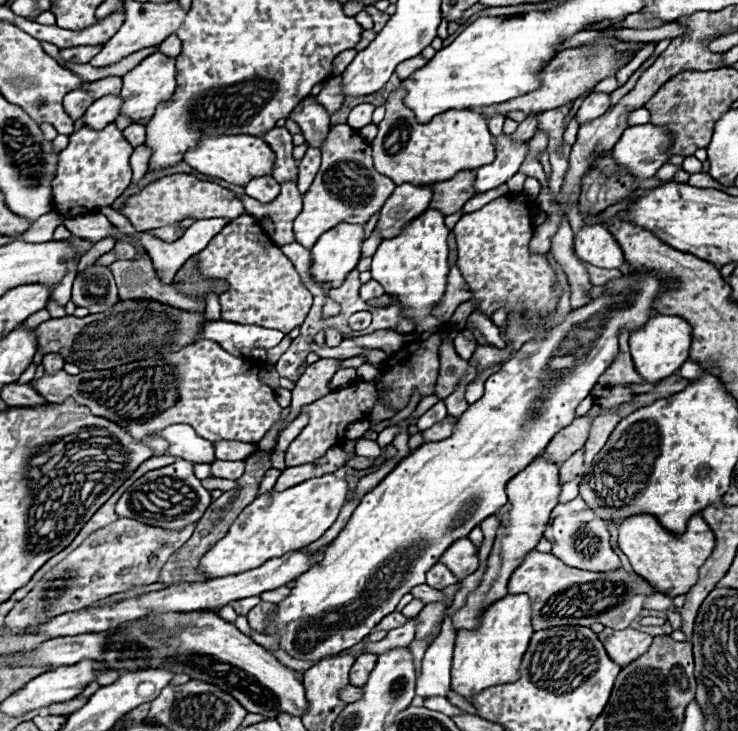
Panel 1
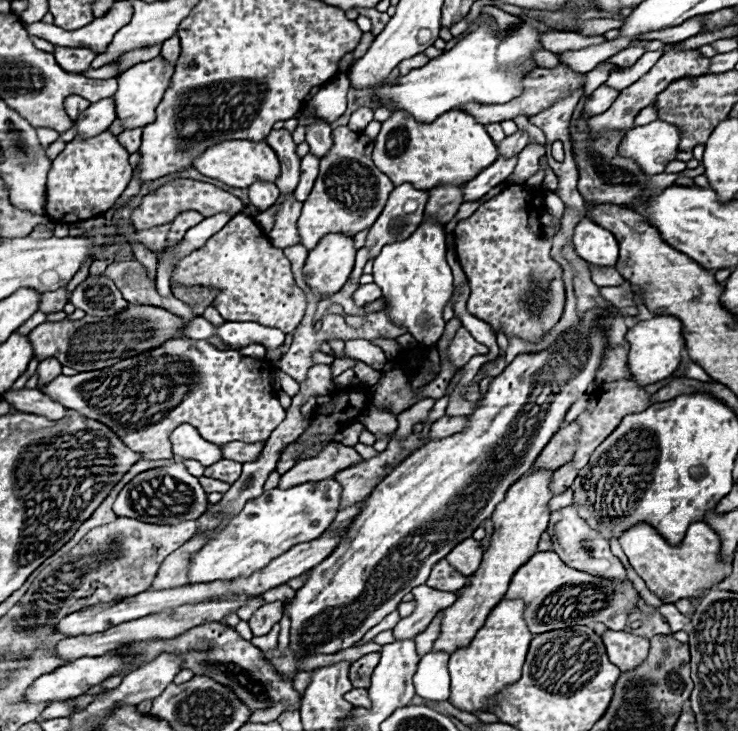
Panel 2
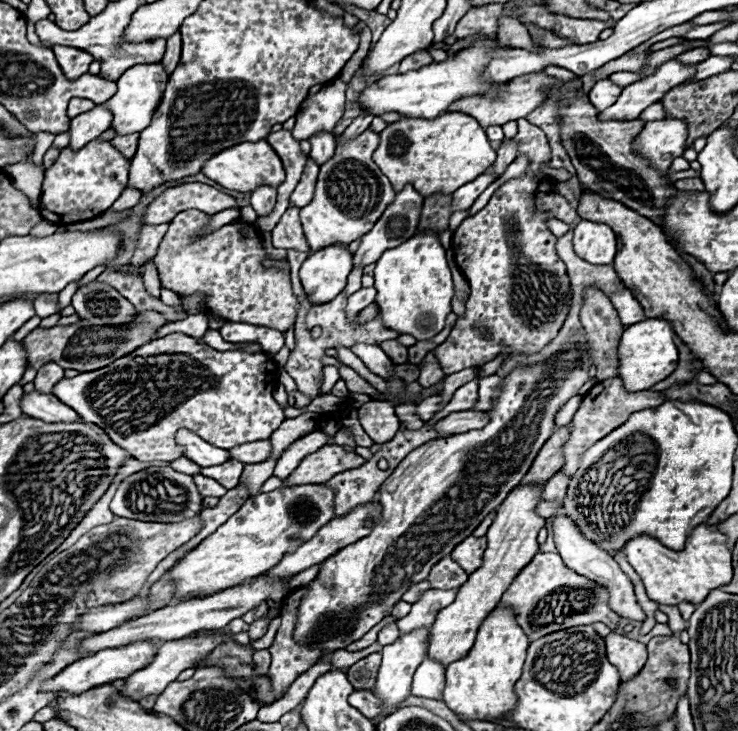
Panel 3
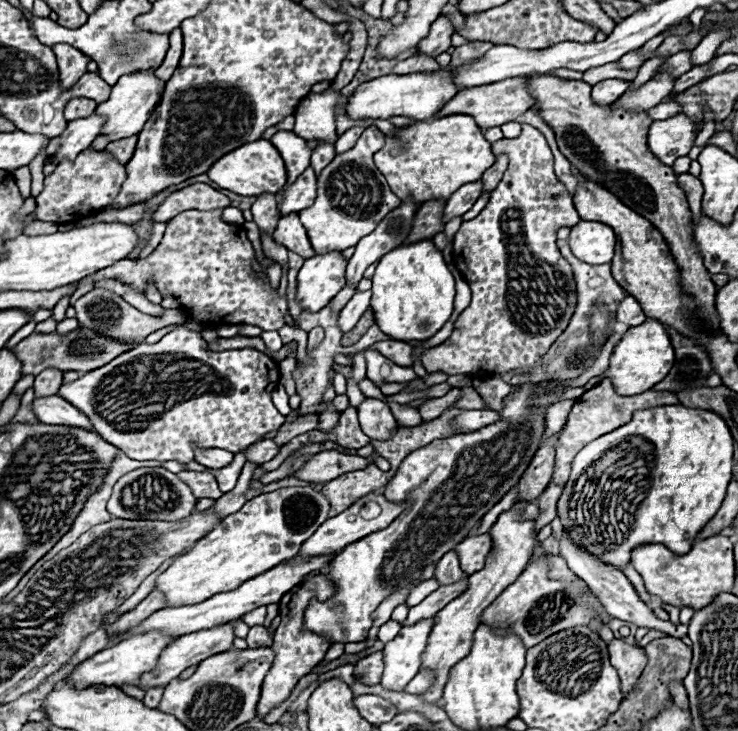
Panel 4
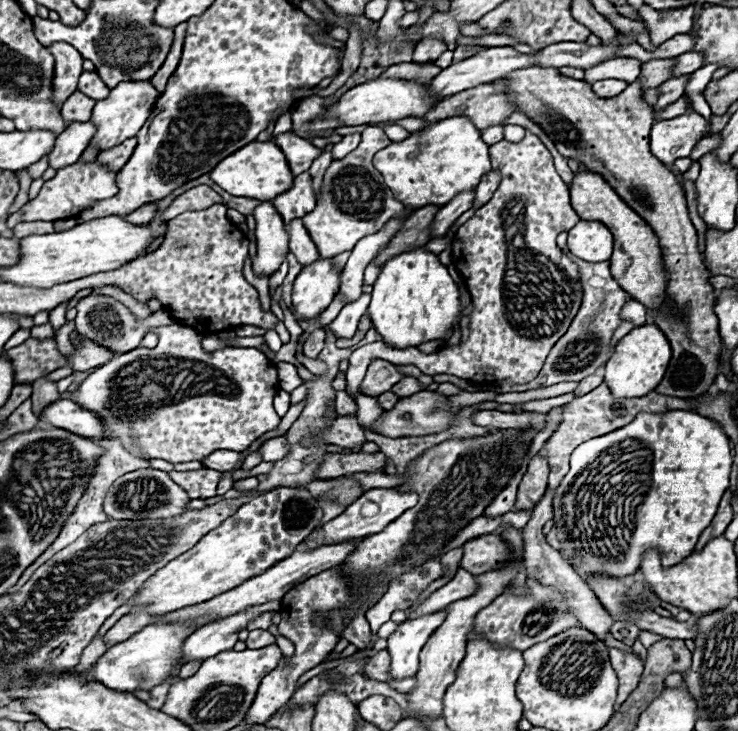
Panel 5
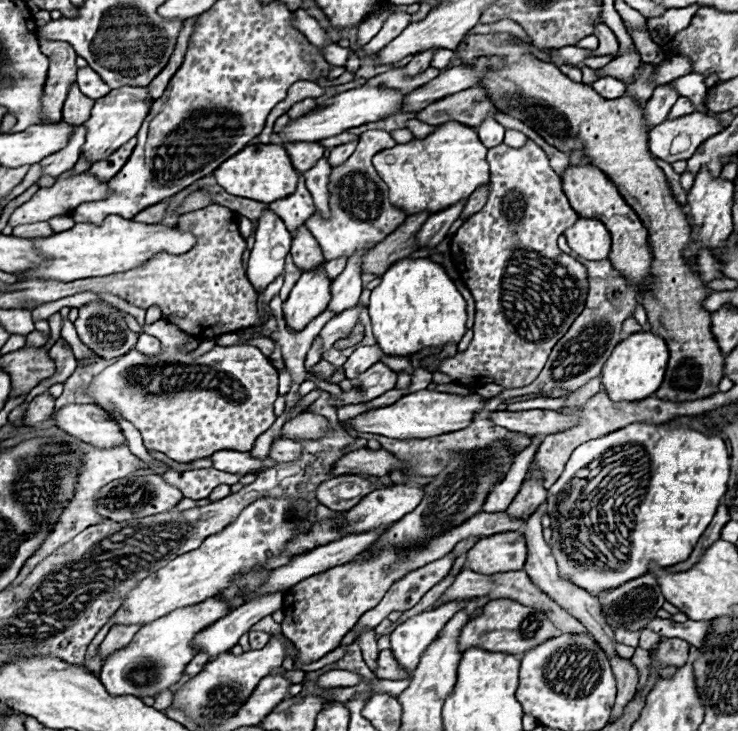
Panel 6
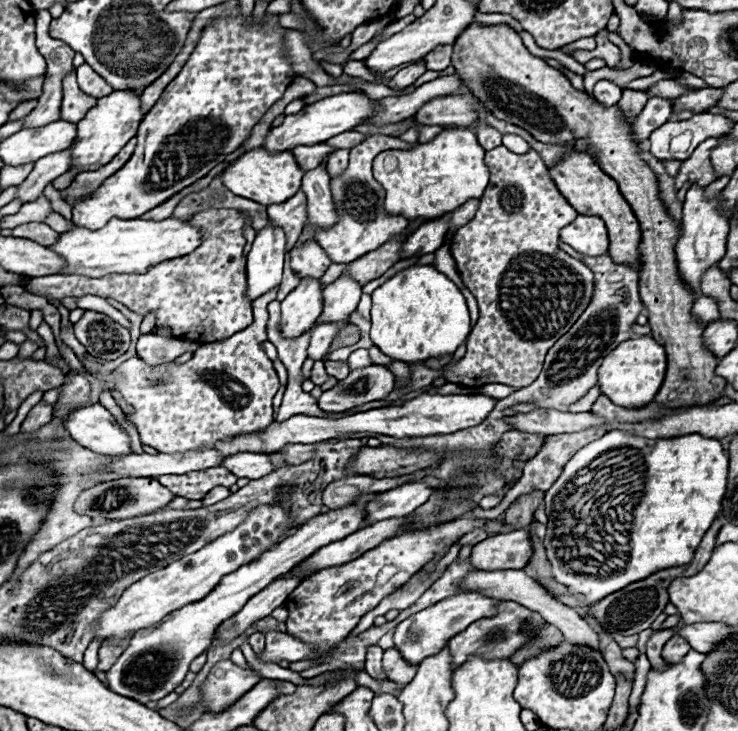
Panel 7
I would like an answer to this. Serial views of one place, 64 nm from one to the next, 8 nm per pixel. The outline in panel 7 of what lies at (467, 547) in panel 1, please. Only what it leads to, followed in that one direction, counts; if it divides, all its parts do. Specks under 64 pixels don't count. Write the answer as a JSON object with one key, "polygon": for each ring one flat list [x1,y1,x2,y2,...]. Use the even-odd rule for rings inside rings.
{"polygon":[[528,528,488,536,472,548,470,562,478,570,523,569,532,556]]}

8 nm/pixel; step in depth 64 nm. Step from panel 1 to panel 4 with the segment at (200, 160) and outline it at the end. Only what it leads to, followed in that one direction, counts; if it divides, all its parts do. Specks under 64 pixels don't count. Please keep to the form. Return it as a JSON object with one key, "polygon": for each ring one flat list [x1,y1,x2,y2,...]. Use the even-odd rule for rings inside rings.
{"polygon":[[256,140,250,144,242,144,242,148,236,148,234,152,228,152,220,160,216,160,206,174,220,188,236,192,240,196,258,196,262,192,276,194,286,184,284,160,268,140]]}

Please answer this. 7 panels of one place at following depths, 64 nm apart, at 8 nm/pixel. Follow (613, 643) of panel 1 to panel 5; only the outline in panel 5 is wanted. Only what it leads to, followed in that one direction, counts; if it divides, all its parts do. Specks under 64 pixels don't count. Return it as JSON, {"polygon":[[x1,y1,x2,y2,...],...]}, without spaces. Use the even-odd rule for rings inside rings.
{"polygon":[[610,648,610,662,612,662,612,668,618,674,618,680,620,680,618,700,616,700,616,710,618,710,620,704,638,686,640,674,644,670,644,662,634,652,622,652,618,648]]}

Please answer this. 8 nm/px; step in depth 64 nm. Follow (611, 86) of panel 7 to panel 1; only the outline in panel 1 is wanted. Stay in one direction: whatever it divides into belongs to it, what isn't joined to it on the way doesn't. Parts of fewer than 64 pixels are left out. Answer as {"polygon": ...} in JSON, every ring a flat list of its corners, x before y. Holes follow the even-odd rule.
{"polygon":[[592,92,590,96,584,98,582,106,576,112,578,124,586,124,586,122,602,116,608,110,608,106,610,106,610,94,596,94,596,92]]}

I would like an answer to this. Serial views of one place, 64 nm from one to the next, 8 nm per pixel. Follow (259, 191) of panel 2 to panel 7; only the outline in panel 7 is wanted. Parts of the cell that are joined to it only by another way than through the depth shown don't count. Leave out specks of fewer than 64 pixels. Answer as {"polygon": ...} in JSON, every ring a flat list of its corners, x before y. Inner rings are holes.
{"polygon":[[268,222,256,232,248,254,248,296,256,300,282,280,282,264,286,256,286,234]]}

